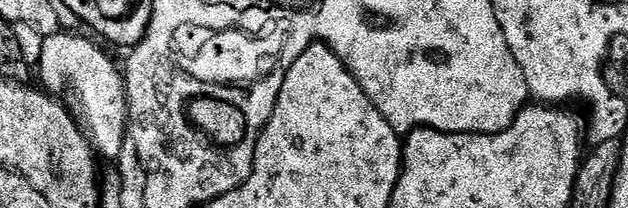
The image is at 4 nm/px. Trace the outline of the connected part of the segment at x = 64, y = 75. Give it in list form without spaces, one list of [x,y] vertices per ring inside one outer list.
[[[61,32],[45,37],[38,63],[40,78],[45,82],[45,87],[68,85],[76,93],[80,110],[84,113],[83,125],[90,133],[92,144],[101,155],[104,153],[106,157],[116,160],[122,148],[130,142],[128,91],[124,76],[121,67],[116,67],[111,56],[103,50],[103,45],[95,46],[91,37],[88,39],[80,36],[76,32]]]

